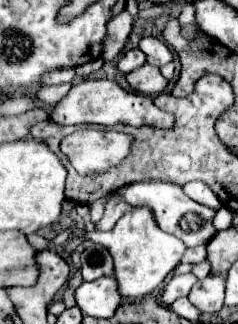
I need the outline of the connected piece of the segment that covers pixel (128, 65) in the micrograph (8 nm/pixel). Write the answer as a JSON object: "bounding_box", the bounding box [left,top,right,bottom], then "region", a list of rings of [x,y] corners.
{"bounding_box":[118,48,146,74],"region":[[[132,48],[132,50],[124,52],[124,56],[122,56],[120,62],[118,62],[118,68],[120,68],[124,74],[128,74],[128,72],[136,70],[138,66],[142,66],[144,62],[146,62],[146,54],[144,54],[140,48]]]}

